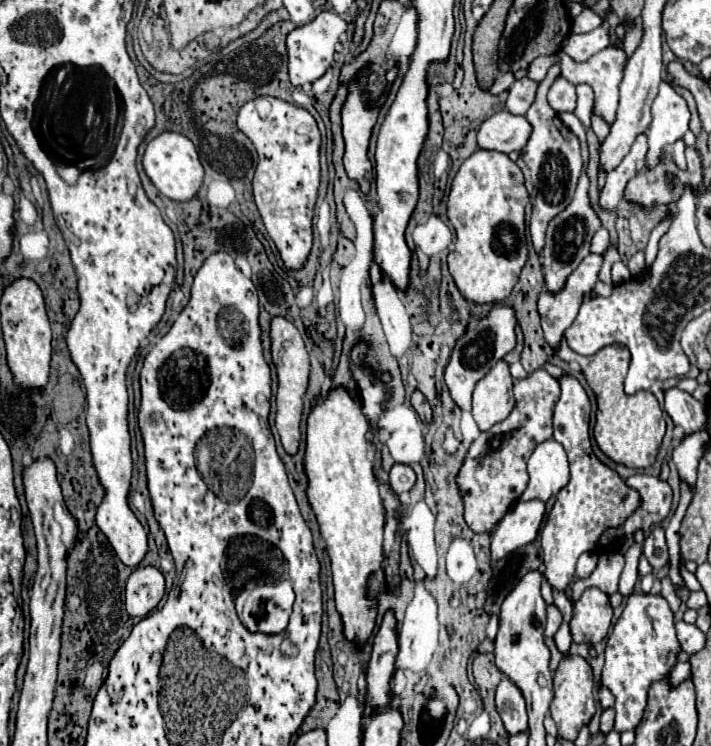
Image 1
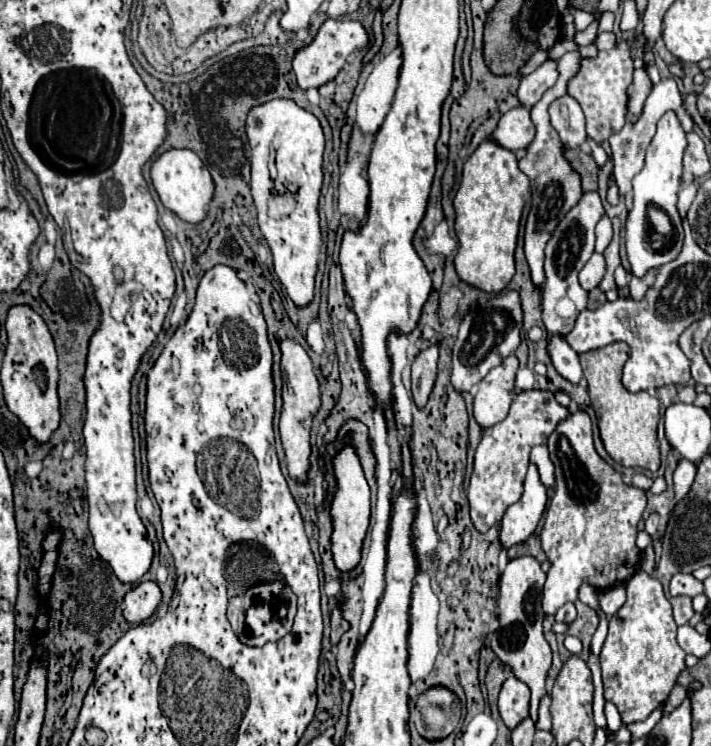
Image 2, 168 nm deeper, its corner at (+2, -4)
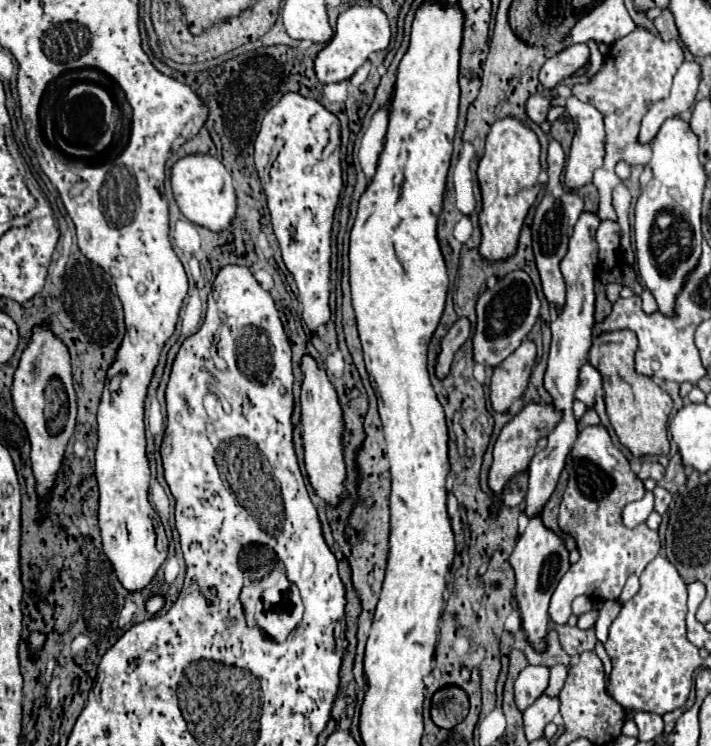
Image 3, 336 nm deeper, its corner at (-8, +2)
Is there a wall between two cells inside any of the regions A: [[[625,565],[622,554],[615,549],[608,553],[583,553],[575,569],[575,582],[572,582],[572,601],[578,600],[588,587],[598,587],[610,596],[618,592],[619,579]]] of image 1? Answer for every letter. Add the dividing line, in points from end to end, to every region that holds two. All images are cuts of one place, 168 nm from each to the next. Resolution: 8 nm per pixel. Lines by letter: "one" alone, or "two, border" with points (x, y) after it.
A: two, border (598, 554), (595, 567), (591, 573), (585, 578), (576, 579)

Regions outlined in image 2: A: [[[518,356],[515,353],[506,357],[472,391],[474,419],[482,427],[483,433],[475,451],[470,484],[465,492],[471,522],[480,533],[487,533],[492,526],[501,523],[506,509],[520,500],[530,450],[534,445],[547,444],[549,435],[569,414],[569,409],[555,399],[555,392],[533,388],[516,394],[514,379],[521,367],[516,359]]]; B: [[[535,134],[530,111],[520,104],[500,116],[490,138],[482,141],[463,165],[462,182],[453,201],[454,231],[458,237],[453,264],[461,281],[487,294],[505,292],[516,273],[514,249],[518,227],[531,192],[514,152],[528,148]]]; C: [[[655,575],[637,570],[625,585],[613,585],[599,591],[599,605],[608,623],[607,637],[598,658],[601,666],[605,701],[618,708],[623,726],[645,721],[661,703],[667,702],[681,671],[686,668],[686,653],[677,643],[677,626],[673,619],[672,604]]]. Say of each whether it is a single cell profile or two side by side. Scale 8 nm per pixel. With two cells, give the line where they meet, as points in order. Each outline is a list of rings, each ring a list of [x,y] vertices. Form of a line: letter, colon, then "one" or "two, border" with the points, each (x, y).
A: two, border (516, 394), (511, 400), (506, 416), (483, 430)
B: two, border (489, 138), (501, 145), (513, 152)
C: two, border (624, 585), (626, 598), (610, 619)

